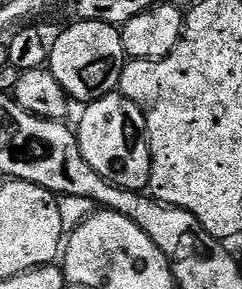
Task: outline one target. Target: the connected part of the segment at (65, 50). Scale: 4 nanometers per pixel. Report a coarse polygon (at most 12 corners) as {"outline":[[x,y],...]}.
{"outline":[[74,21],[47,68],[74,103],[120,87],[121,31]]}

